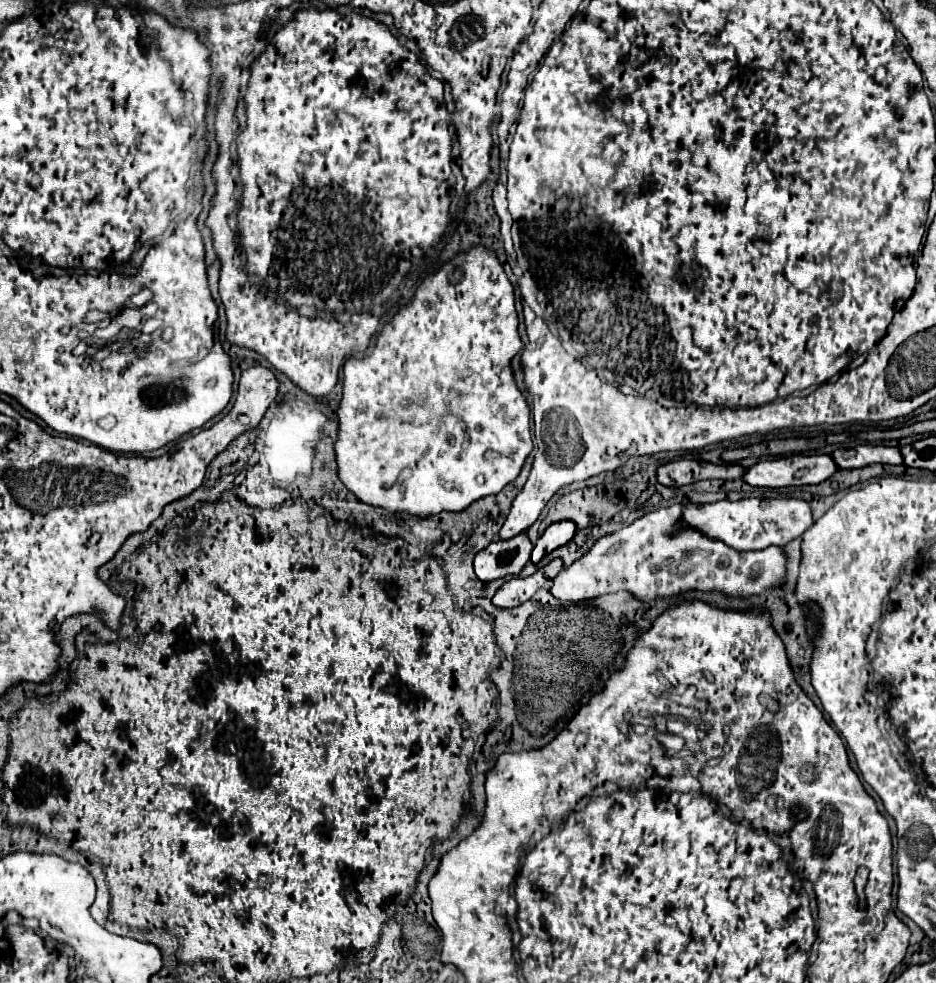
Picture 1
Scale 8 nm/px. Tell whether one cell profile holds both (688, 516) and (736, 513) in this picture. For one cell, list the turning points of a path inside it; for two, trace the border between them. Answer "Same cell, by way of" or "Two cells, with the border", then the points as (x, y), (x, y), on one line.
Same cell, by way of (725, 509)

